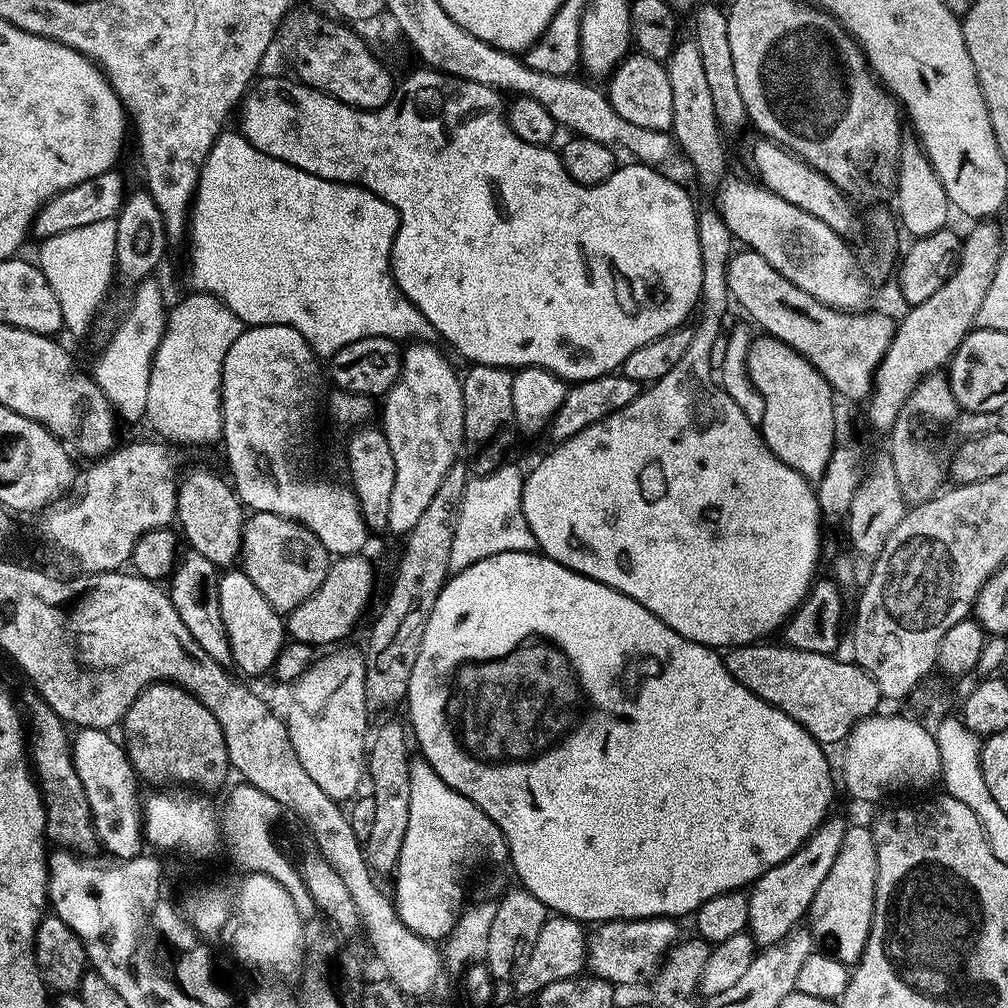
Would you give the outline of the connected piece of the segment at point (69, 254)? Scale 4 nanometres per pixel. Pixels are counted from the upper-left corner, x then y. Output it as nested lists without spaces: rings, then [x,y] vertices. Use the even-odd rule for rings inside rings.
[[[107,220],[64,231],[39,245],[37,263],[62,308],[65,331],[76,338],[91,331],[100,306],[109,297],[110,292],[104,289],[104,284],[111,288],[114,284],[115,243],[113,221]]]

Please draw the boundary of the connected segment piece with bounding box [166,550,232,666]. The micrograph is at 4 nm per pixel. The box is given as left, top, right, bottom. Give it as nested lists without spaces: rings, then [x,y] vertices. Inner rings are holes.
[[[191,550],[185,551],[179,557],[172,570],[170,583],[166,591],[172,599],[174,610],[178,610],[178,618],[182,618],[182,626],[194,634],[194,642],[214,658],[214,662],[228,666],[232,664],[230,638],[226,634],[226,622],[222,622],[222,606],[218,606],[218,586],[220,585],[221,569],[217,568],[210,558]]]

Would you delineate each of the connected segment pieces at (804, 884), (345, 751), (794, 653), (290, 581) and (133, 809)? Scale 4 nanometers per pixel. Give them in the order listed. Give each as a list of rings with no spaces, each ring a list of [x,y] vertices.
[[[836,814],[829,815],[802,848],[790,858],[786,858],[786,862],[762,874],[759,880],[751,885],[748,892],[750,918],[747,931],[757,945],[767,946],[785,940],[807,917],[814,902],[814,894],[818,894],[818,886],[822,886],[826,874],[830,874],[830,866],[834,866],[834,858],[838,858],[845,827],[845,821],[840,821]]]
[[[359,651],[332,652],[321,660],[319,657],[306,670],[306,674],[296,681],[291,692],[292,705],[286,711],[286,723],[294,754],[298,754],[298,762],[302,762],[302,770],[306,770],[306,774],[310,774],[310,778],[322,786],[330,799],[351,801],[361,791],[360,779],[363,781],[366,776],[366,737],[369,735],[370,713],[366,706],[366,666],[363,655]]]
[[[772,642],[737,644],[727,649],[722,656],[726,670],[746,690],[794,718],[822,746],[843,745],[855,724],[879,709],[876,707],[882,702],[882,695],[878,682],[855,662],[790,648],[783,642],[768,643]]]
[[[252,512],[244,522],[240,560],[250,582],[262,590],[262,598],[266,598],[276,612],[287,614],[302,606],[306,598],[322,586],[328,573],[330,553],[305,524],[273,512]]]
[[[82,728],[71,737],[72,761],[78,770],[78,778],[86,786],[86,802],[90,802],[92,825],[96,828],[99,845],[105,848],[109,857],[117,860],[132,860],[141,855],[146,848],[144,835],[144,818],[142,815],[142,796],[136,793],[138,777],[128,760],[128,753],[124,751],[123,743],[116,740],[103,728]]]

